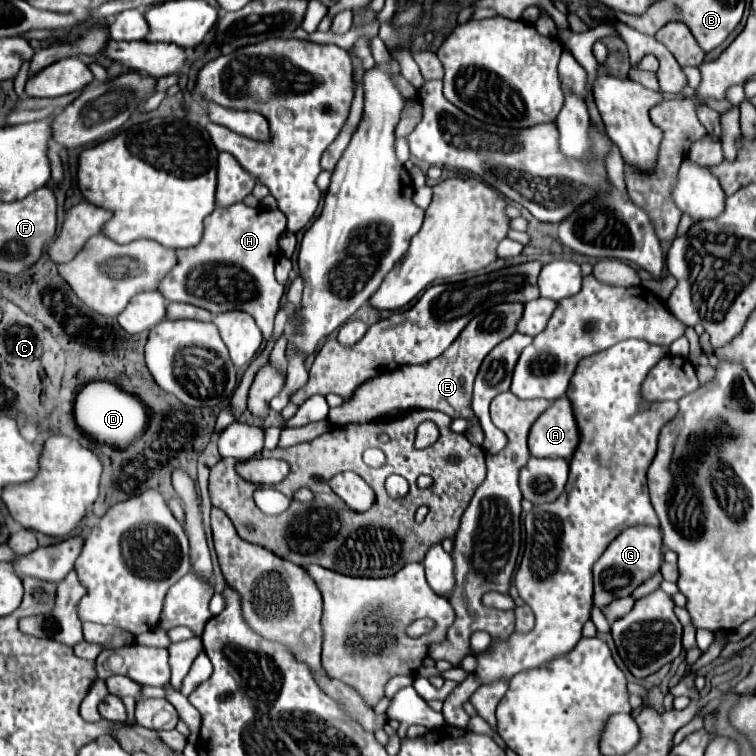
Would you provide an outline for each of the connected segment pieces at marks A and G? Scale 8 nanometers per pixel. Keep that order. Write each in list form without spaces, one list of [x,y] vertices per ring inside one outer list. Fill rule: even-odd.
[[[567,397],[555,399],[553,405],[541,413],[529,431],[529,451],[533,457],[561,457],[571,459],[579,445],[579,427]]]
[[[635,525],[623,529],[611,545],[605,549],[605,553],[599,557],[599,561],[593,565],[593,577],[595,577],[595,595],[593,605],[597,609],[605,609],[611,605],[611,601],[631,595],[645,579],[659,573],[663,563],[663,533],[659,527],[651,525]]]

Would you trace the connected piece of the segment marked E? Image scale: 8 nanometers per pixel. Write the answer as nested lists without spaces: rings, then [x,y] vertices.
[[[503,303],[495,305],[493,309],[479,313],[471,319],[469,327],[453,341],[449,349],[445,349],[443,355],[437,359],[423,363],[423,365],[405,365],[391,373],[383,373],[375,379],[369,379],[365,385],[357,389],[355,399],[349,403],[343,403],[337,409],[329,411],[329,421],[333,425],[345,425],[345,423],[367,423],[373,421],[385,411],[393,409],[435,409],[451,415],[453,419],[475,419],[471,409],[473,399],[473,381],[481,367],[481,361],[487,357],[487,353],[499,345],[503,339],[513,335],[517,331],[517,323],[523,317],[521,303]]]

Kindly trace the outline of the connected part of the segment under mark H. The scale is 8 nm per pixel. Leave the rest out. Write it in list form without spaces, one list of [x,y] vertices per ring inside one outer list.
[[[235,203],[231,207],[217,207],[211,215],[205,217],[205,235],[201,243],[197,247],[177,251],[179,263],[161,281],[159,291],[169,301],[189,303],[189,305],[207,309],[213,315],[225,313],[225,311],[245,311],[257,321],[265,341],[269,343],[271,331],[273,331],[273,319],[275,319],[275,313],[279,311],[279,301],[285,291],[285,287],[279,285],[273,275],[273,265],[279,257],[277,239],[283,231],[285,231],[285,215],[281,215],[279,209],[277,211],[267,211],[265,207],[253,209],[253,207],[247,207],[245,203]]]

